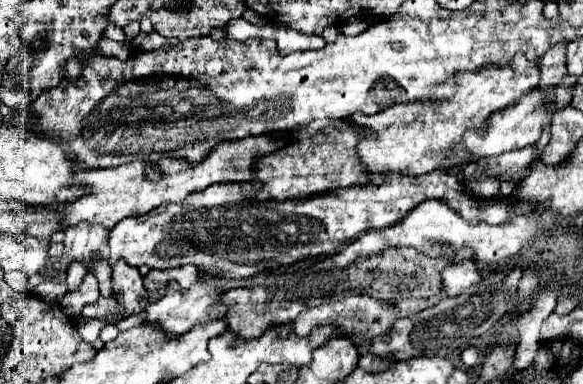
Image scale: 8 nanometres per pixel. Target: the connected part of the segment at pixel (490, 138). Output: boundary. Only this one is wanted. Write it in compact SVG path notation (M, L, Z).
M538 85L534 91L528 91L518 101L514 101L514 105L508 105L506 109L496 111L488 119L488 129L484 135L476 135L474 131L468 131L466 147L468 147L470 155L490 157L490 155L500 155L506 151L516 151L516 149L534 145L538 141L538 137L542 137L542 125L546 125L546 121L548 121L544 99L546 97L542 97L542 85Z

